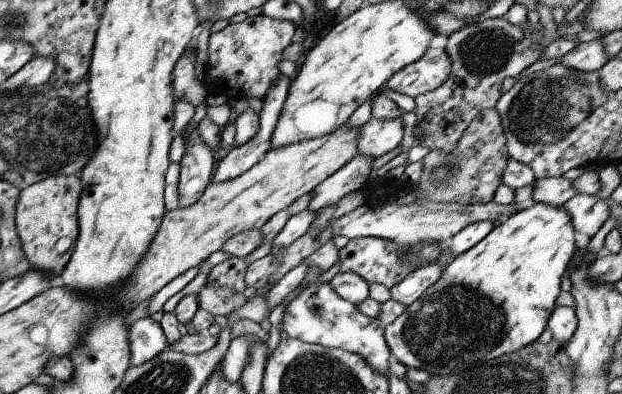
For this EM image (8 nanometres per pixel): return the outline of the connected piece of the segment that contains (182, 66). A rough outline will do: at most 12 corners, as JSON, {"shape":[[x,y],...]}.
{"shape":[[184,48],[171,73],[175,101],[193,107],[206,97],[194,77],[194,48]]}

